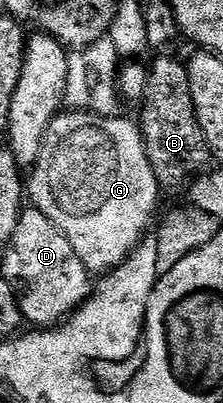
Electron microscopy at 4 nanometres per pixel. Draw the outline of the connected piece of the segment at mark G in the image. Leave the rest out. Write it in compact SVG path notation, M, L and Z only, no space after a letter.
M74 109L56 115L45 133L39 162L29 175L30 202L57 225L91 273L113 271L131 256L156 218L155 206L161 194L155 171L149 165L142 130L132 120L131 124L119 118Z

